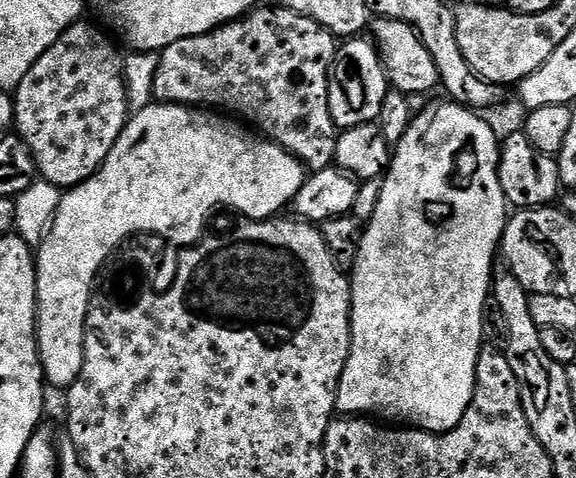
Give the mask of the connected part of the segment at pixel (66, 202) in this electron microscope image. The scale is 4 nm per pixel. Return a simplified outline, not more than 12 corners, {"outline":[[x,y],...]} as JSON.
{"outline":[[135,110],[35,254],[45,382],[84,366],[92,284],[132,229],[192,247],[267,221],[304,164],[231,116]]}

